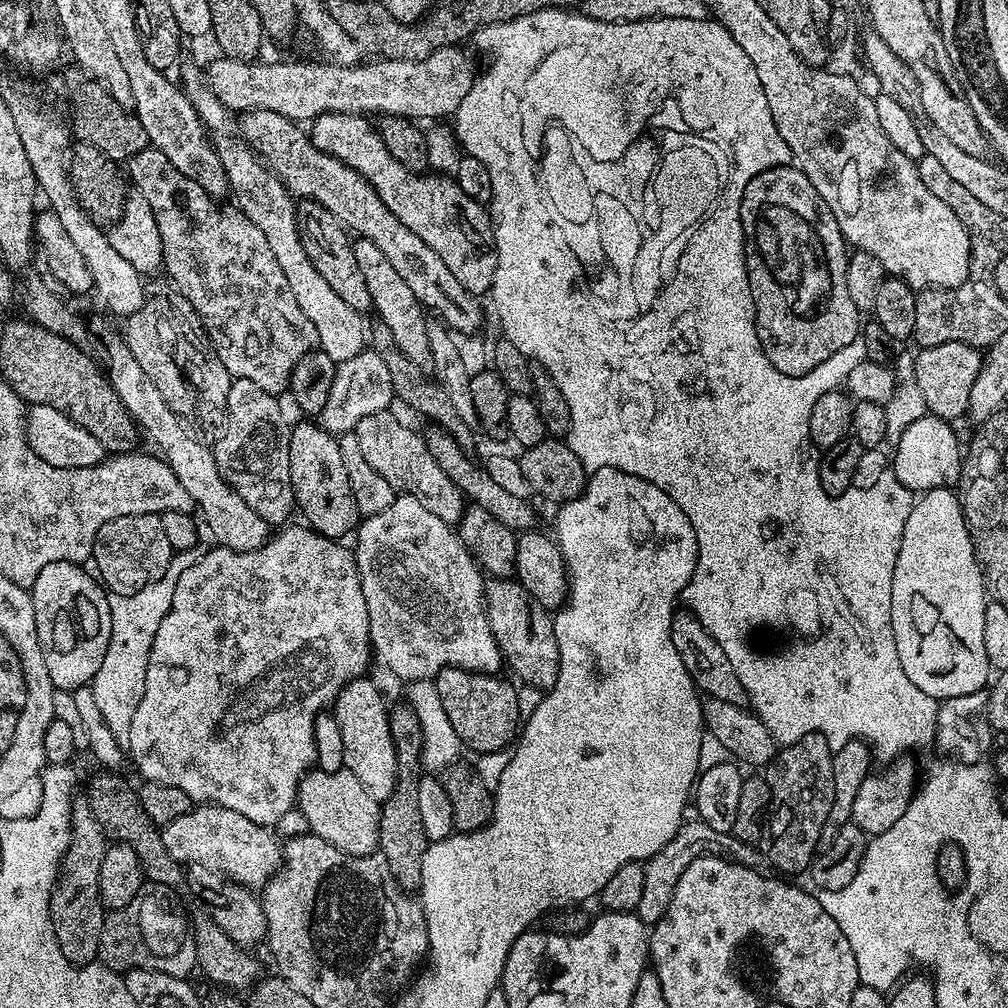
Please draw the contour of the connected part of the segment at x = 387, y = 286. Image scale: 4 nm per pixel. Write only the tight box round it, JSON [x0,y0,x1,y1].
[353,238,432,370]

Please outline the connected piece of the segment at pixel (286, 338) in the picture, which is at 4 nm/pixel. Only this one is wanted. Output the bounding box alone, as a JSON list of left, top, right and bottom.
[126,146,309,397]

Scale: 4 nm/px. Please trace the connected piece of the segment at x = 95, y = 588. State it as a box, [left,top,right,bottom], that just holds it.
[30,562,110,690]

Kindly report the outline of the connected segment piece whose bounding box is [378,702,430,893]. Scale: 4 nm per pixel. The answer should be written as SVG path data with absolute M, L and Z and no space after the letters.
M400 702L397 708L393 707L389 711L388 721L390 722L390 734L394 742L394 750L396 751L396 785L390 794L390 798L386 798L380 804L380 843L378 851L386 858L386 866L390 866L390 874L394 874L394 878L400 884L400 887L406 892L415 893L419 889L420 879L422 878L422 854L426 854L430 843L422 830L422 817L418 807L418 782L422 775L420 766L421 727L418 726L418 718L414 714L414 710L404 702Z

